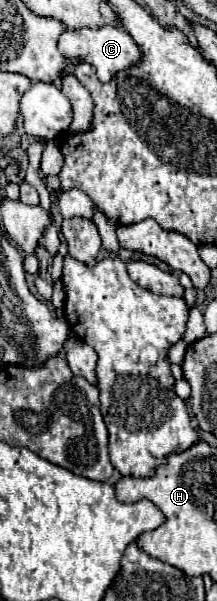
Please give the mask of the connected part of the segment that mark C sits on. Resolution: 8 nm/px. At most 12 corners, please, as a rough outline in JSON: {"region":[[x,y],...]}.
{"region":[[114,26],[62,32],[58,50],[94,64],[102,82],[140,62],[130,34]]}

